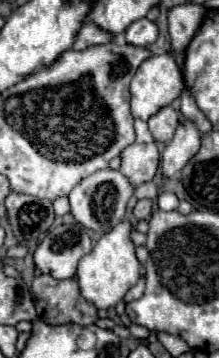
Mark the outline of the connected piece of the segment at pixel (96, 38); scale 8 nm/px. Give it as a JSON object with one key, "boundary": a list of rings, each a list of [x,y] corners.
{"boundary":[[[86,23],[86,25],[82,27],[82,31],[78,33],[76,43],[74,43],[72,49],[78,51],[78,49],[86,49],[86,47],[100,45],[100,43],[110,43],[110,41],[114,41],[114,35],[112,35],[112,33],[100,29],[100,27],[94,25],[94,23]]]}

